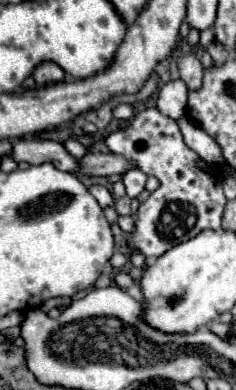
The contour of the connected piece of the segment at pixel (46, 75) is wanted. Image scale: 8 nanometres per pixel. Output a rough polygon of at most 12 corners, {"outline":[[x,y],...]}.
{"outline":[[40,63],[34,69],[36,83],[50,85],[64,81],[56,63]]}

